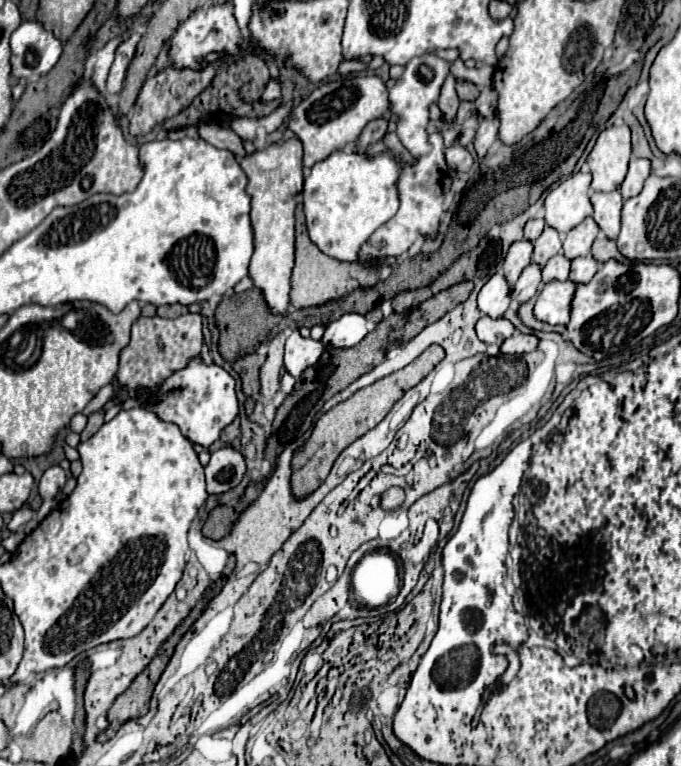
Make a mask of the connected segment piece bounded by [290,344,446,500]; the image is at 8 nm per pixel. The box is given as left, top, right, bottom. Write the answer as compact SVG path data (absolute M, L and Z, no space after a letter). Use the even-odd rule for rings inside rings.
M432 344L430 348L426 348L418 360L410 362L406 368L358 390L354 396L350 396L350 400L344 400L342 404L334 406L330 412L322 414L318 418L318 422L314 424L314 430L310 434L310 438L304 442L304 446L300 446L294 452L292 458L292 476L290 476L290 486L292 486L292 496L302 500L306 496L310 496L330 474L330 468L334 464L334 460L340 456L340 452L344 448L348 448L356 438L360 438L362 434L366 434L368 430L372 430L388 412L390 408L404 396L406 388L410 390L412 386L416 386L422 378L428 376L428 372L440 362L444 360L444 348L438 344Z

